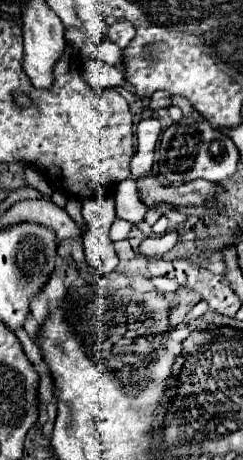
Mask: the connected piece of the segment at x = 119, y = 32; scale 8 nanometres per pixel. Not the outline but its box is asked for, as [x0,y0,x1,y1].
[106,21,136,49]

